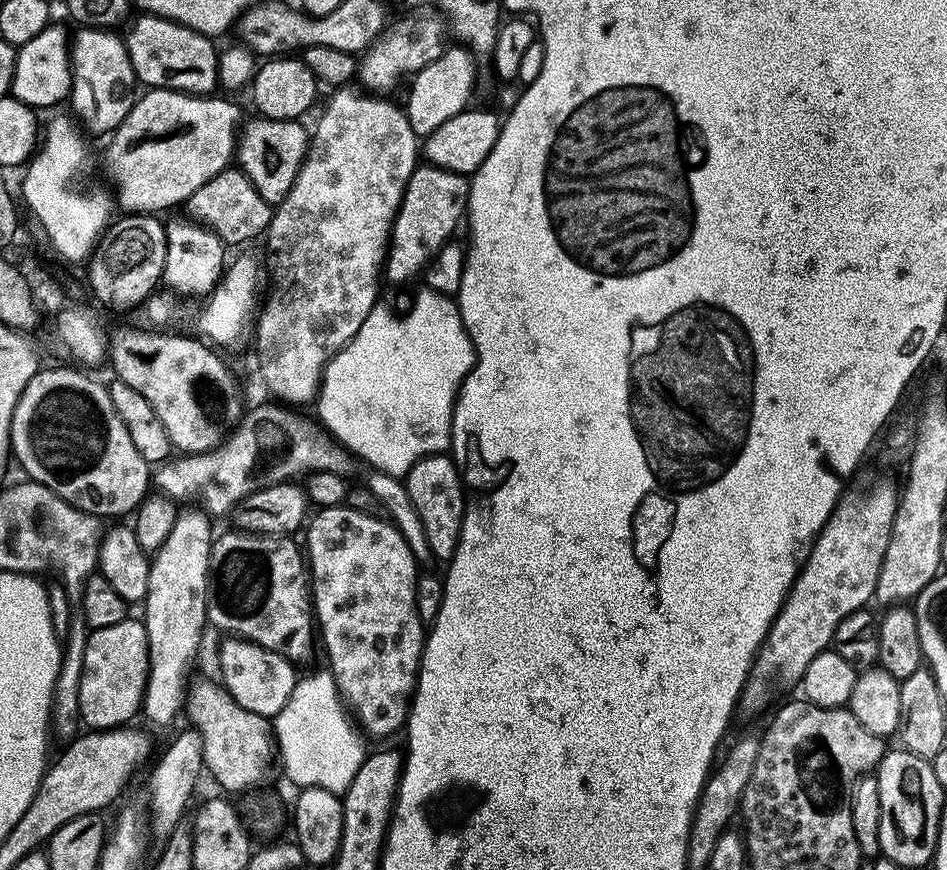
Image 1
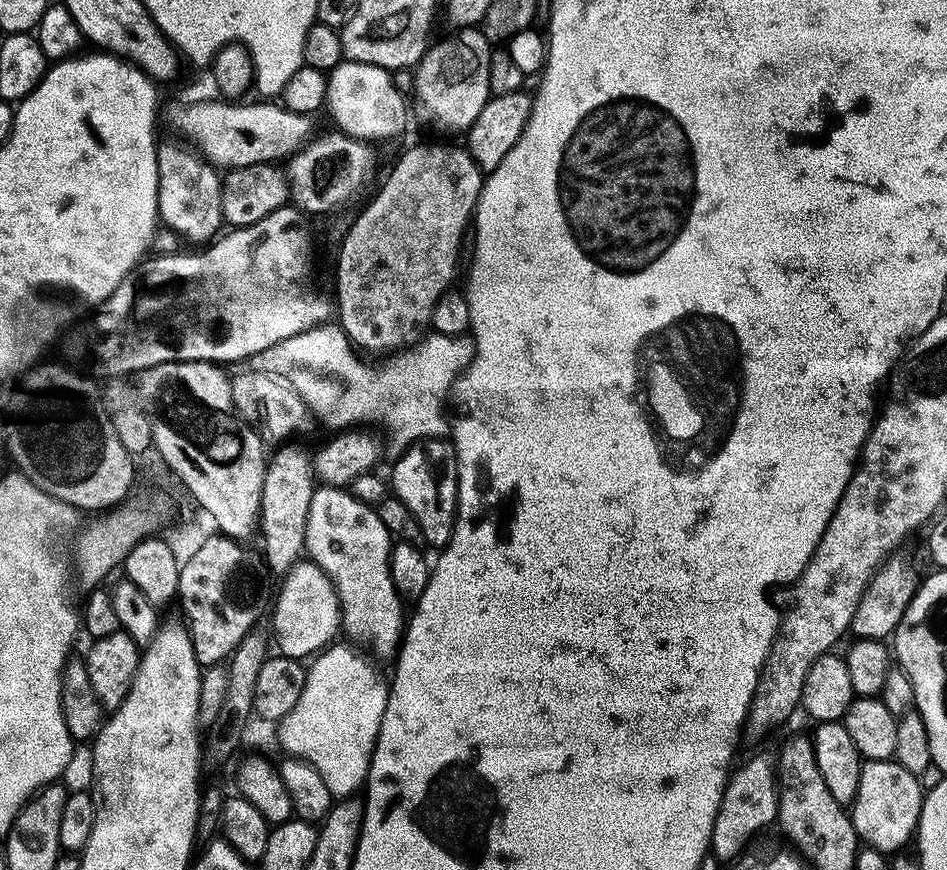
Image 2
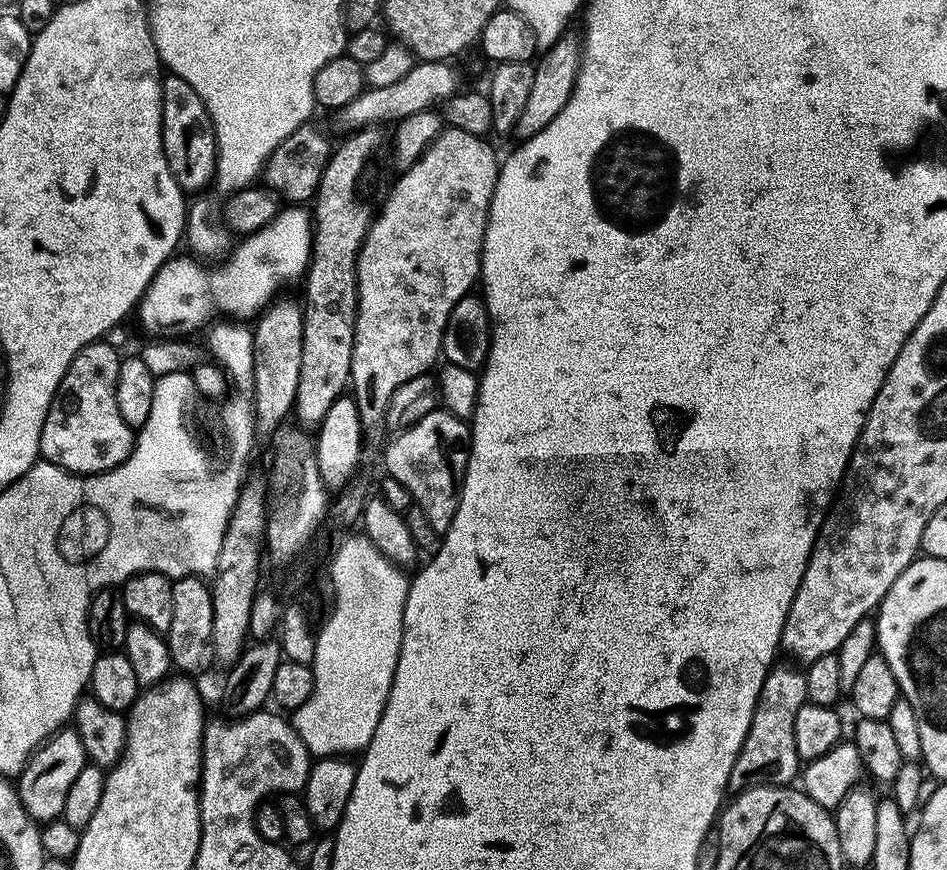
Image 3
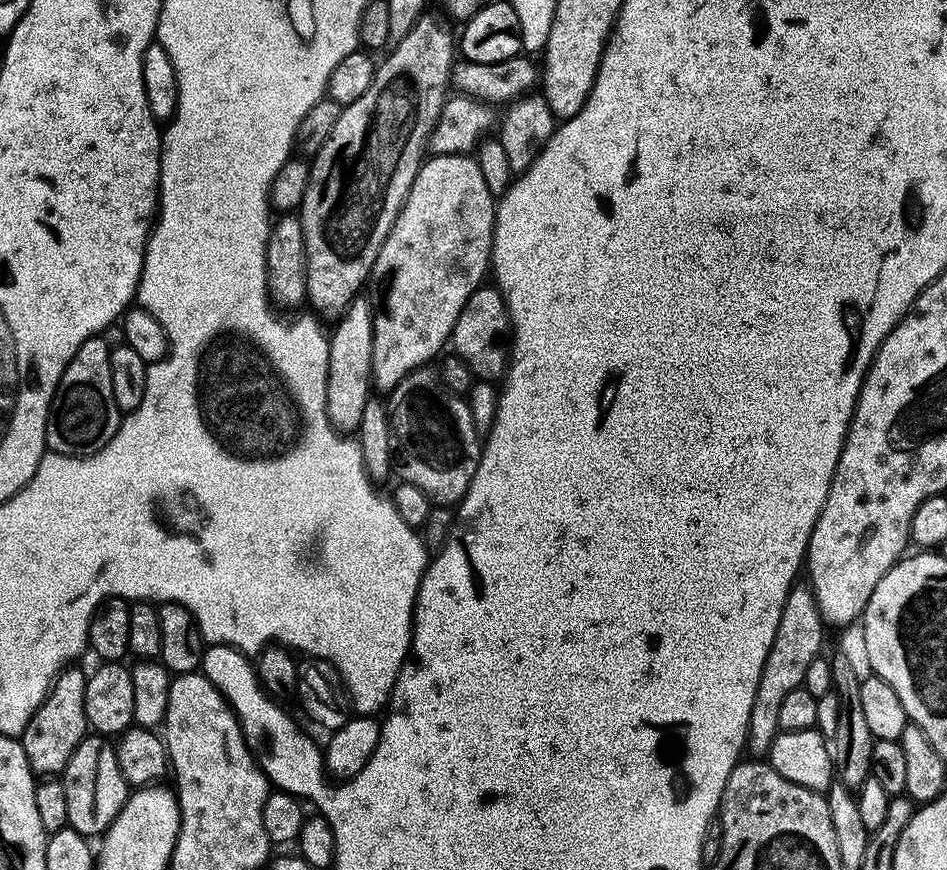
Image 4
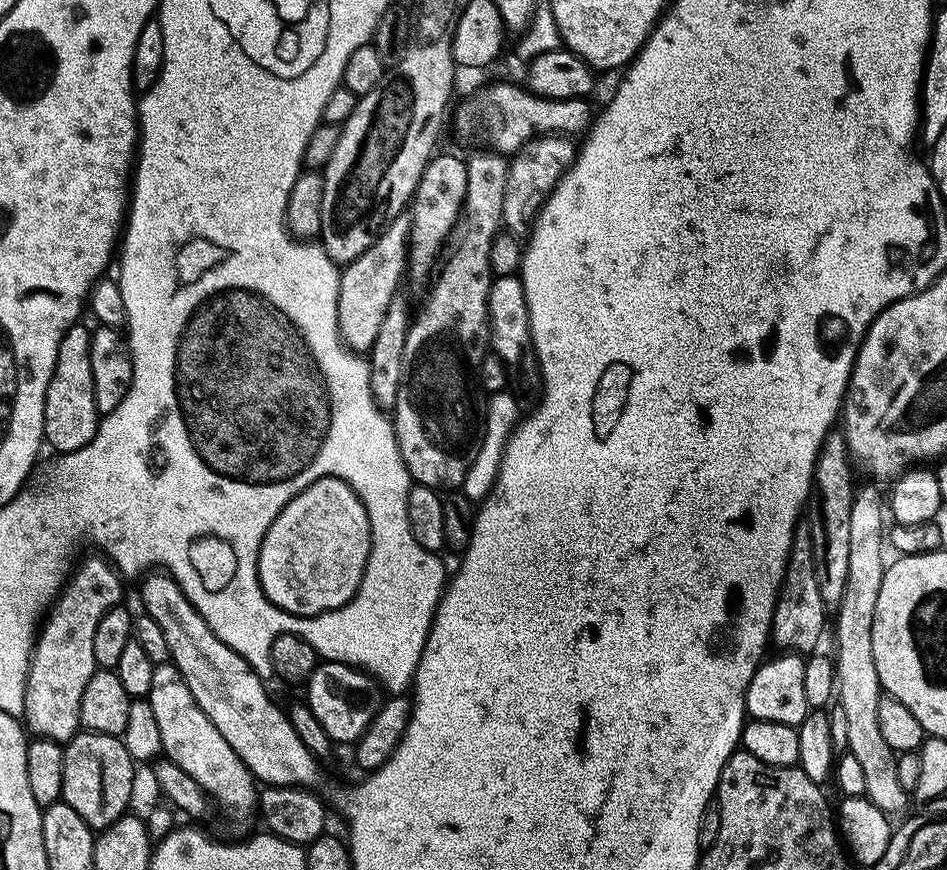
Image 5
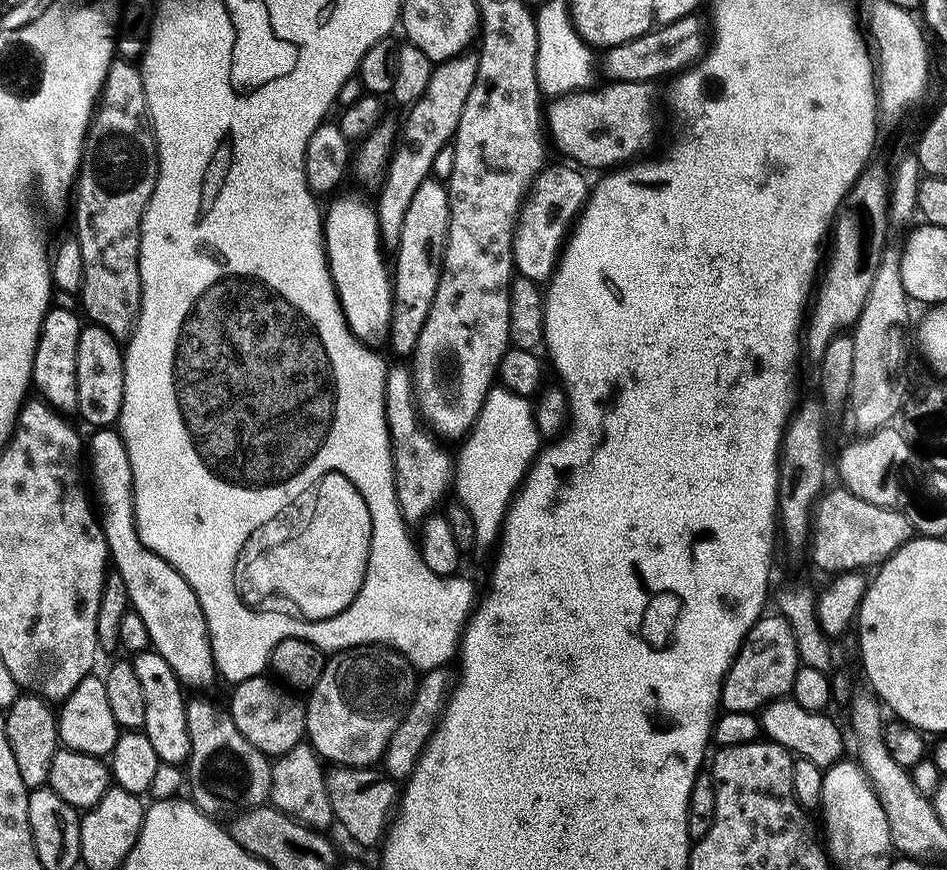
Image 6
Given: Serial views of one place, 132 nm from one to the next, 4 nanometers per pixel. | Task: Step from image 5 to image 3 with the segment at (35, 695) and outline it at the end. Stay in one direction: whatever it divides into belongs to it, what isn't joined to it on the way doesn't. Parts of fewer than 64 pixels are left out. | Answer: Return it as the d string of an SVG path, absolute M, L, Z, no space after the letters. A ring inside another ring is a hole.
M65 726L48 740L44 741L32 754L32 759L18 777L18 791L22 806L32 815L33 820L41 825L50 824L63 817L66 810L66 798L70 798L70 790L74 782L78 782L78 774L90 767L86 754L86 746L82 746L82 738L75 727Z

